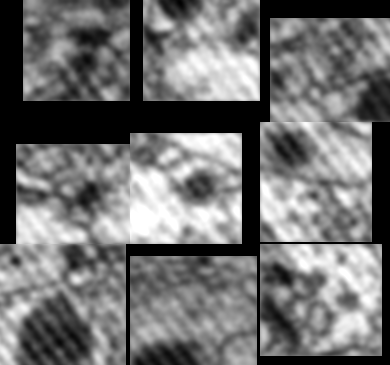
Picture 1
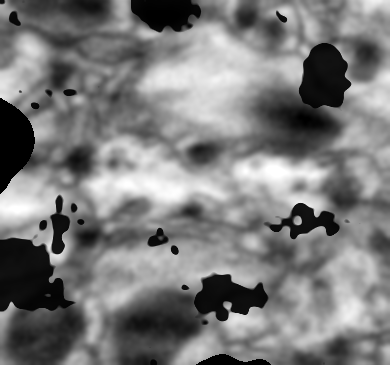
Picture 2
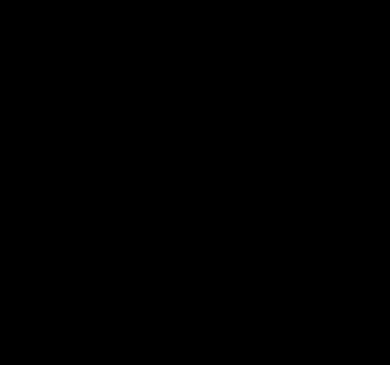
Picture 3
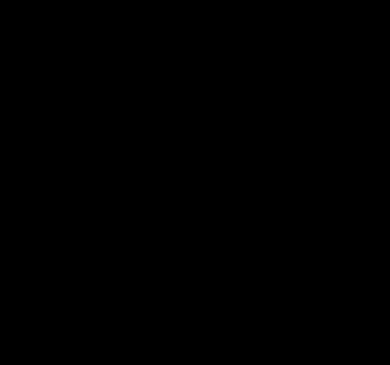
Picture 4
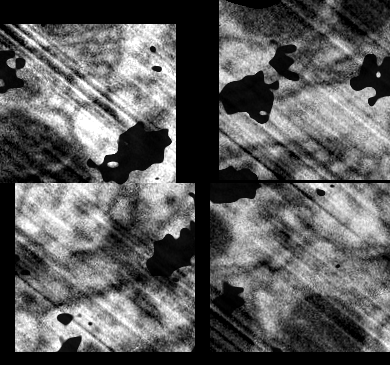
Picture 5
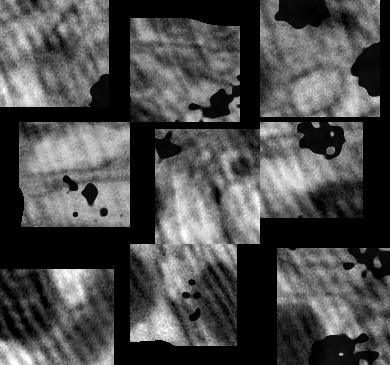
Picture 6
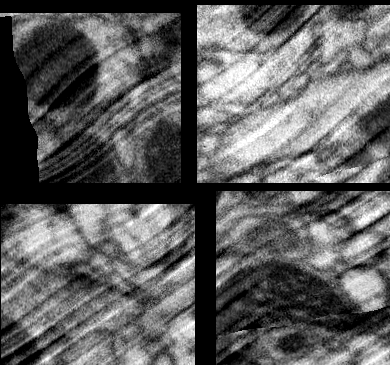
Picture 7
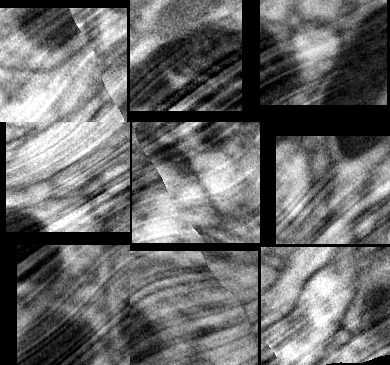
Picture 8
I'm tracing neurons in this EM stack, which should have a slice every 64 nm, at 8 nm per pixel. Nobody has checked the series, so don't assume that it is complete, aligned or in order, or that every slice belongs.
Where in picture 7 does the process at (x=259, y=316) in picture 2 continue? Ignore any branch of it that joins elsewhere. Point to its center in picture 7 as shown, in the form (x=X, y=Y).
(x=90, y=358)

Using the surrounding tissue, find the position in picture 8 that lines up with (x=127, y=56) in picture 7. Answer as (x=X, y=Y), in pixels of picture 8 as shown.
(x=81, y=220)

